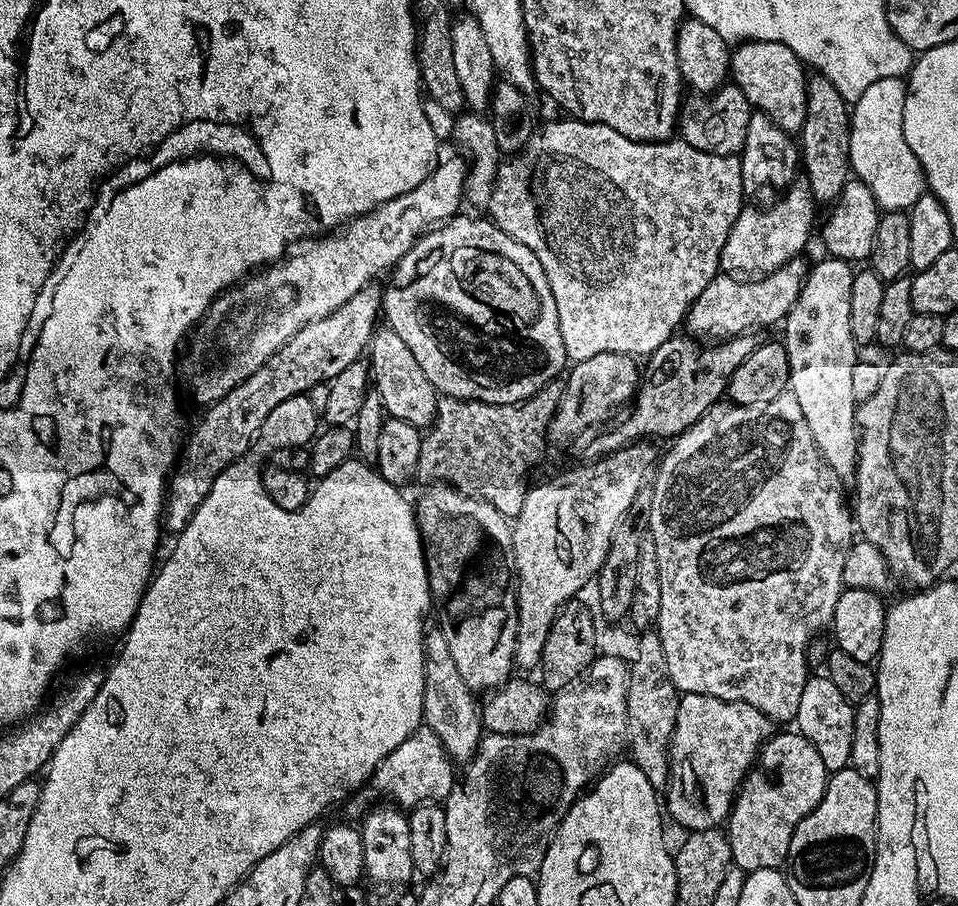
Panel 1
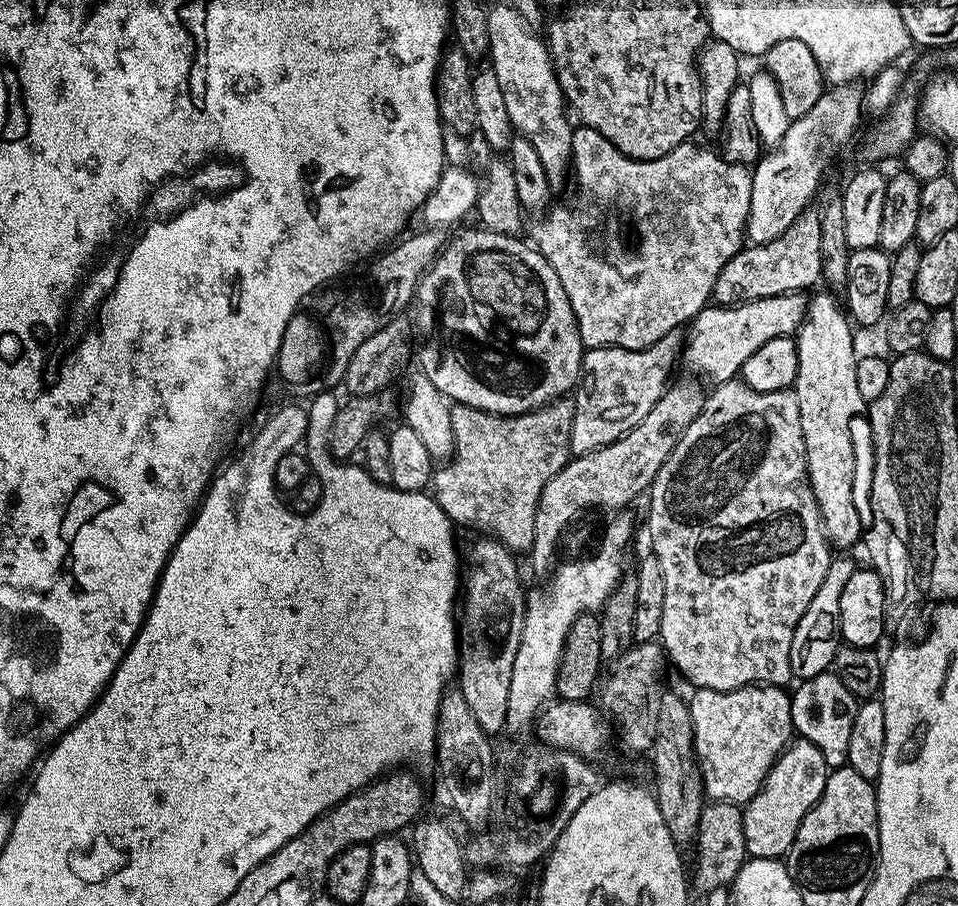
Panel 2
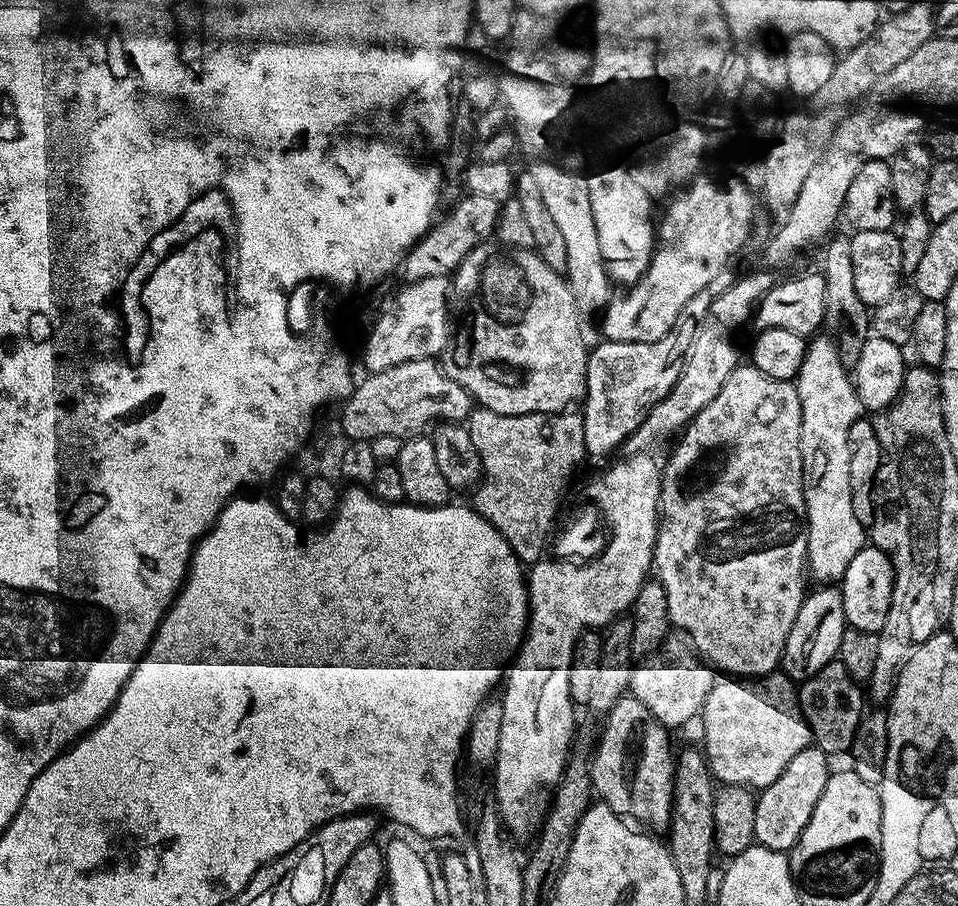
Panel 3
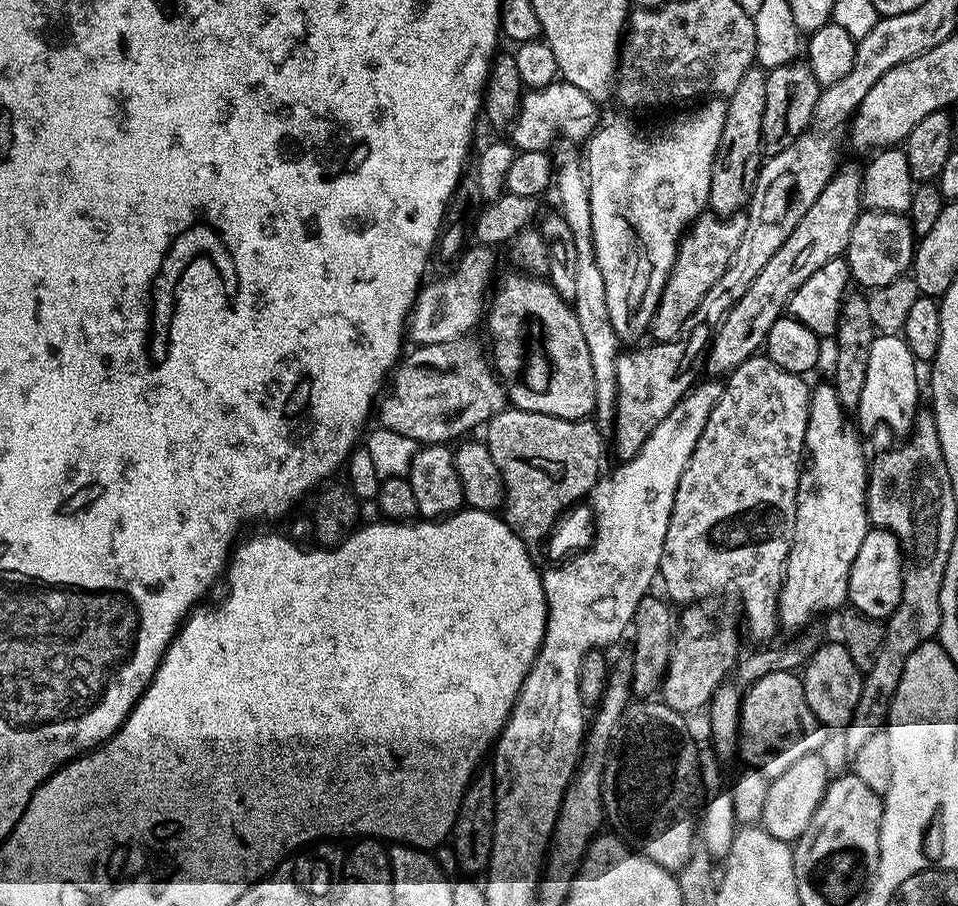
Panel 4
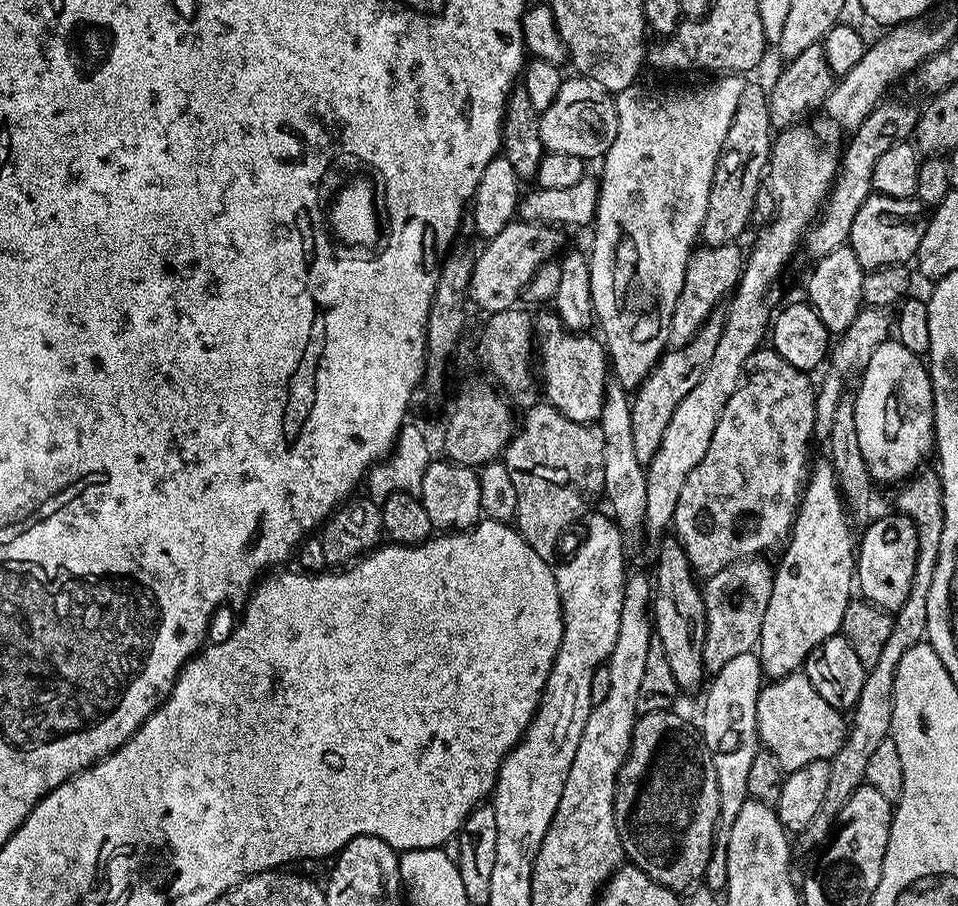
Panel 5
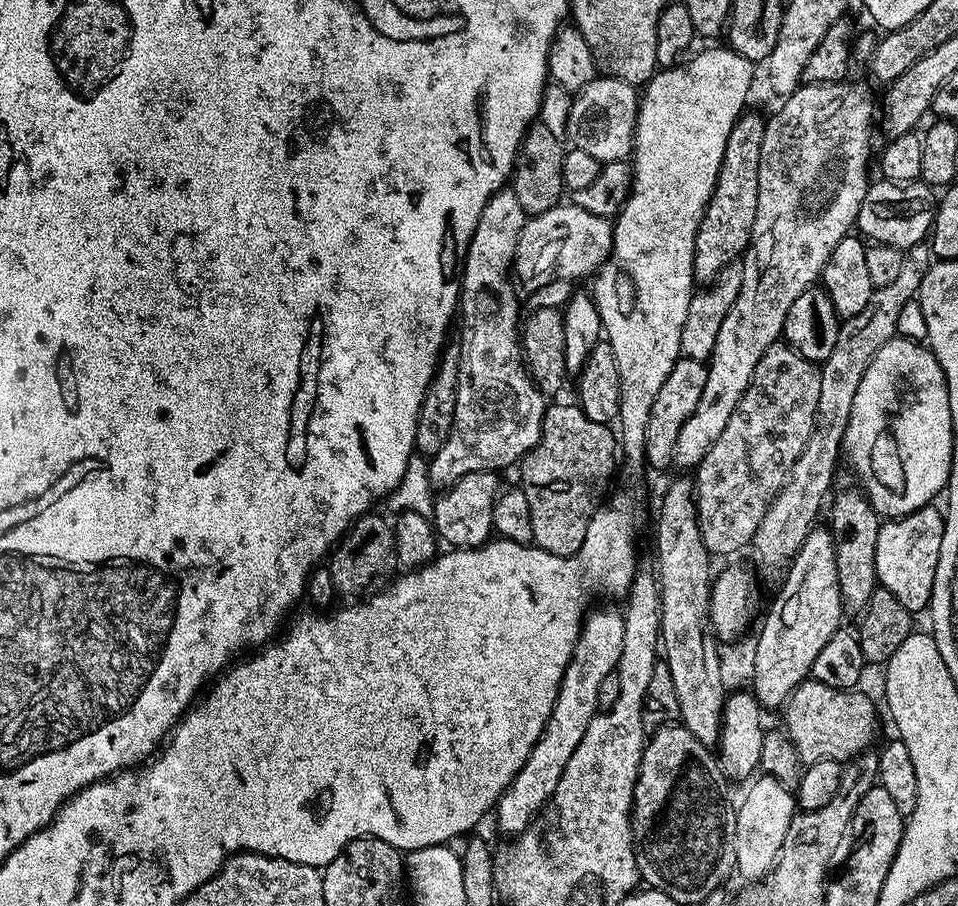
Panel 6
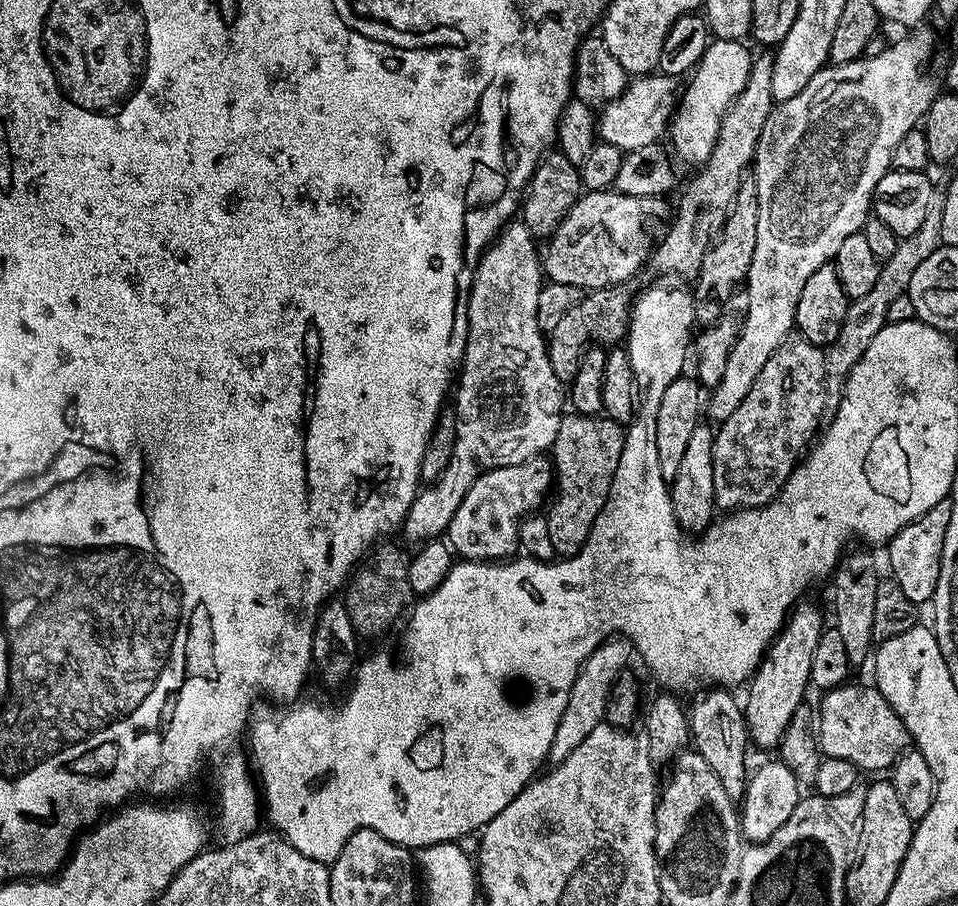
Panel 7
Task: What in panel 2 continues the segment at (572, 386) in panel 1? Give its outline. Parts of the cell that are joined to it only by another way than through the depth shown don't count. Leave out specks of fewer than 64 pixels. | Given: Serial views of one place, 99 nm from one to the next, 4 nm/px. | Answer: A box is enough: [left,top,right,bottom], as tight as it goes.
[570,327,685,456]

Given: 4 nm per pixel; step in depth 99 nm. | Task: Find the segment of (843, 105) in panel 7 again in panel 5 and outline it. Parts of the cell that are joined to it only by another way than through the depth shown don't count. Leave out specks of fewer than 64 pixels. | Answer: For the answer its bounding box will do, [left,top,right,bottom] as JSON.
[644,122,837,533]

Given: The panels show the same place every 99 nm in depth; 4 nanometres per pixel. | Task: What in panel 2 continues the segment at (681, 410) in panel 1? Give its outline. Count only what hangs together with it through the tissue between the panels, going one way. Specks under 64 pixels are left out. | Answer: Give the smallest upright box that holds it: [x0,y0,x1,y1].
[682,292,809,386]

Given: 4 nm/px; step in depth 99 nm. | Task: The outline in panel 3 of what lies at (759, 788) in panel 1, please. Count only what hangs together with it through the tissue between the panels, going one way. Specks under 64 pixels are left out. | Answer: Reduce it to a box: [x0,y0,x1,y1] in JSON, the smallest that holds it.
[754,746,830,853]

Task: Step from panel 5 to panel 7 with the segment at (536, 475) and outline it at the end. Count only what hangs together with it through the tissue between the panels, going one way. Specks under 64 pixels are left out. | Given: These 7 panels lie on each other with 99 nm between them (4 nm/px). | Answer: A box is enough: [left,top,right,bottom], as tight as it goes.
[546,415,624,557]

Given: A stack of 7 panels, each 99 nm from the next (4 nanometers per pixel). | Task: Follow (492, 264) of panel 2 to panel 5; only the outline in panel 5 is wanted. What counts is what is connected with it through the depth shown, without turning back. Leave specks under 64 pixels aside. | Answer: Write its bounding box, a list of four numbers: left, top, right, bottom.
[534,310,610,424]

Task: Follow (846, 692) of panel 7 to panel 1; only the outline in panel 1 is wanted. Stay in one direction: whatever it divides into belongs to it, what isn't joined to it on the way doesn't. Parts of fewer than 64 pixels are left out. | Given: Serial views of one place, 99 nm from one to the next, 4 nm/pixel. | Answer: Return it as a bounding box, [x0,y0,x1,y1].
[666,693,774,832]

